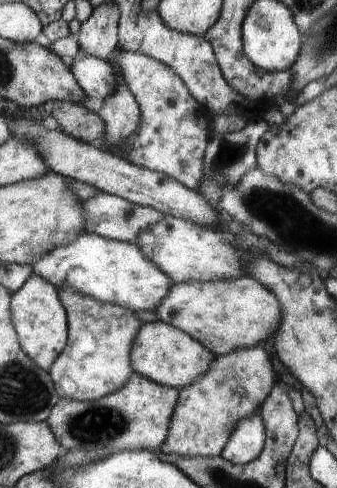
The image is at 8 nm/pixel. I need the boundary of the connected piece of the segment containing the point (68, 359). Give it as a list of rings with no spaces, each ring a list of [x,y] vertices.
[[[57,288],[58,295],[64,291],[64,309],[68,320],[68,347],[50,367],[51,379],[60,398],[92,401],[110,395],[124,387],[135,373],[131,361],[131,349],[142,321],[136,319],[128,307],[104,303],[90,295],[82,295],[74,289]]]

